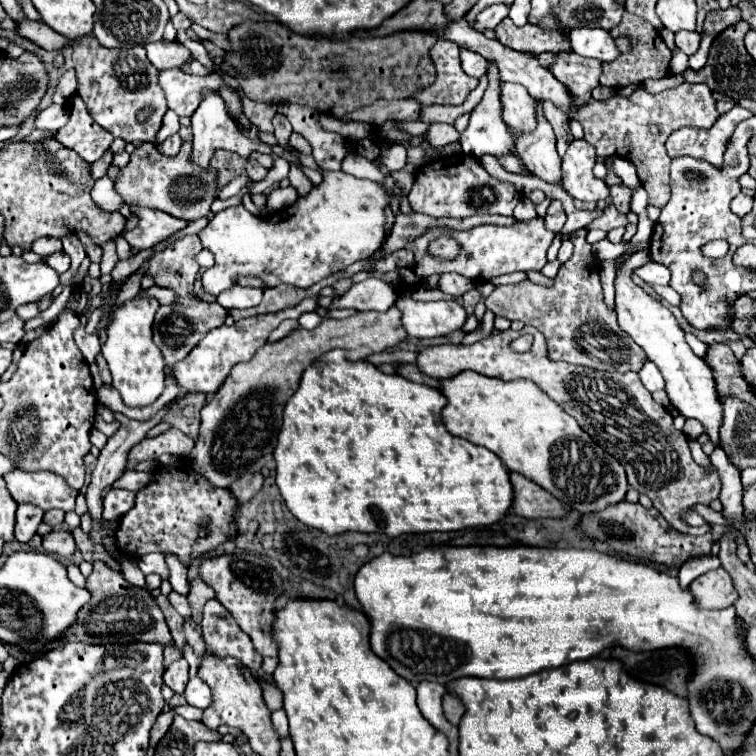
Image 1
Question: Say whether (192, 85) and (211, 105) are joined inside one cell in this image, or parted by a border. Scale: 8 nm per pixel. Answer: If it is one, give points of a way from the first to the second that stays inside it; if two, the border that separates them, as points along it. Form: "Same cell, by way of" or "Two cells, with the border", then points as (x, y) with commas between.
Two cells, with the border (191, 117), (194, 115), (194, 112), (198, 109), (198, 106), (202, 103), (203, 95), (218, 94)

